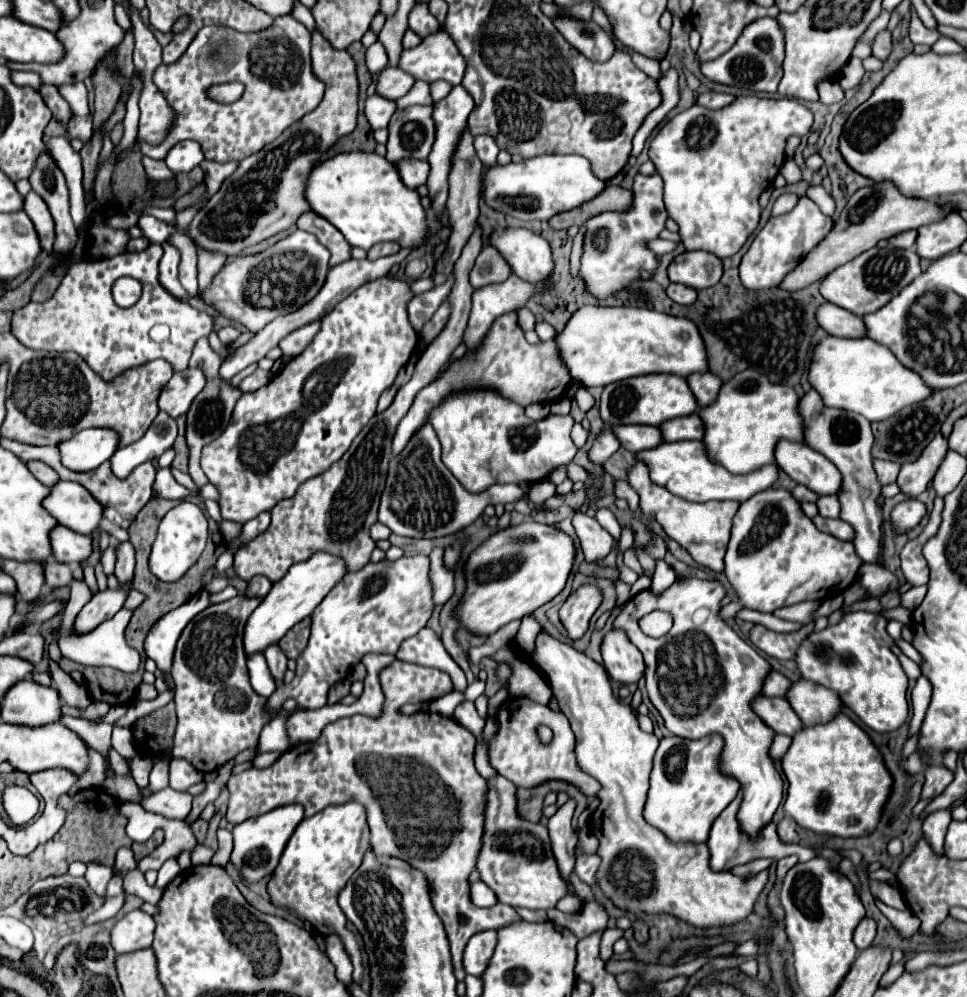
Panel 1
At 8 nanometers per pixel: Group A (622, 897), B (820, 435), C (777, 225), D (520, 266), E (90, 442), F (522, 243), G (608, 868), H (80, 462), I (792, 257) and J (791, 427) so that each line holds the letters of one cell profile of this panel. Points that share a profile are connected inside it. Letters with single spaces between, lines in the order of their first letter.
A G
B
C I
D F
E H
J

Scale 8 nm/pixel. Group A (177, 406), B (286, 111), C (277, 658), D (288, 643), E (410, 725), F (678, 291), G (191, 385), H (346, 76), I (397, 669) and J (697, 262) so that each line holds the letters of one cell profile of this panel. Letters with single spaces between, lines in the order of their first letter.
A G
B
C
D
E I
F
H
J

